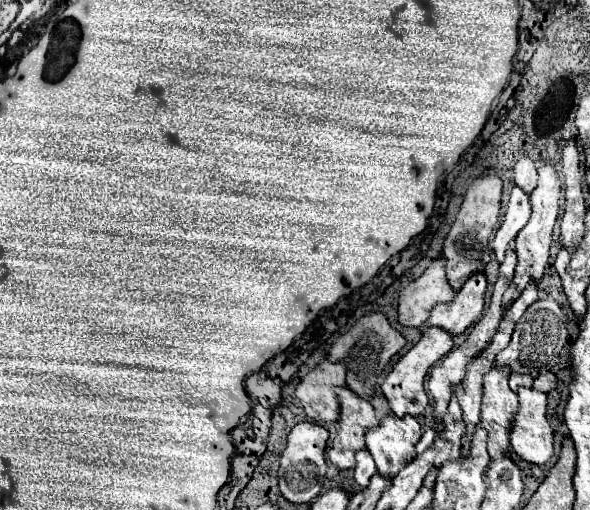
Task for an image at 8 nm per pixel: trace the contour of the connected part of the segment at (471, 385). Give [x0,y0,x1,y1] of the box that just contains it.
[454,284,538,456]

